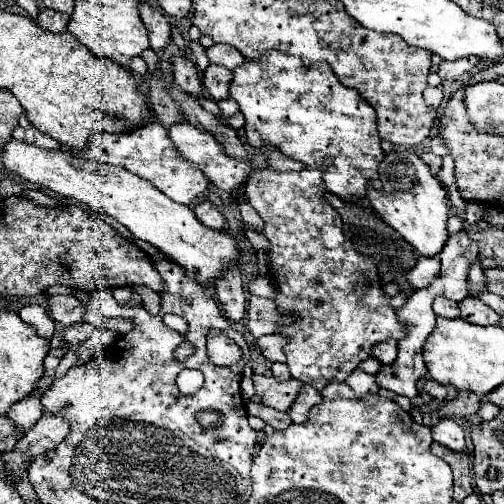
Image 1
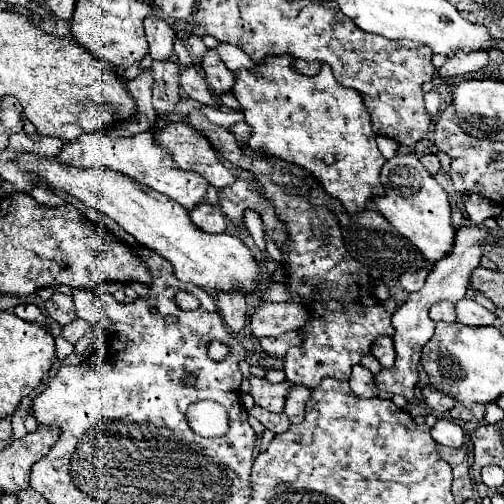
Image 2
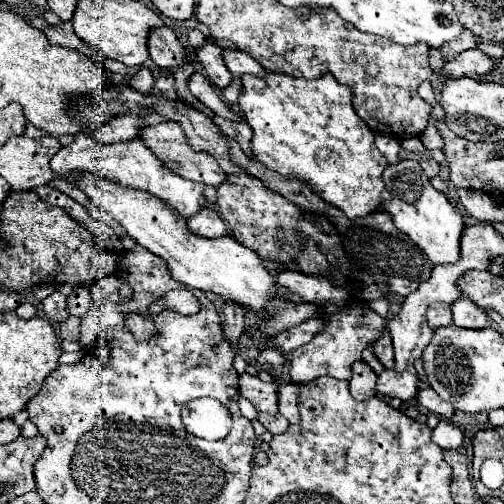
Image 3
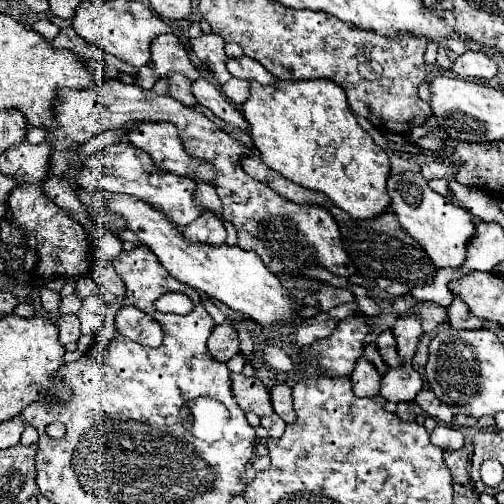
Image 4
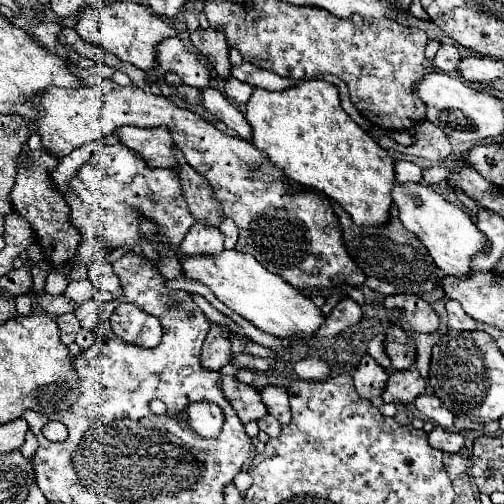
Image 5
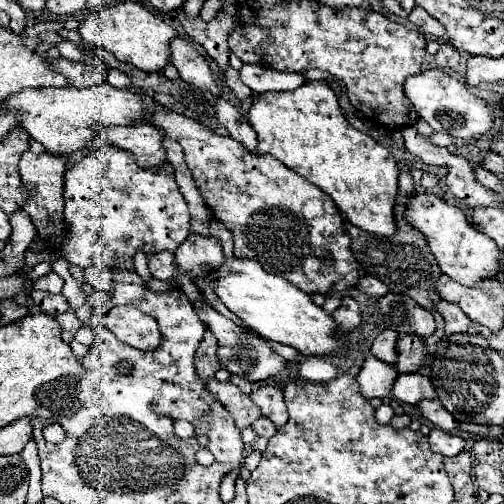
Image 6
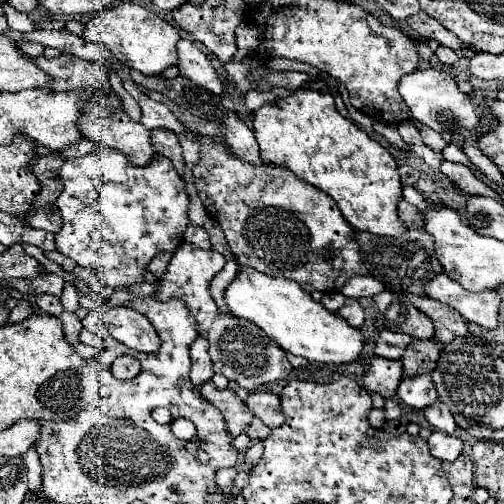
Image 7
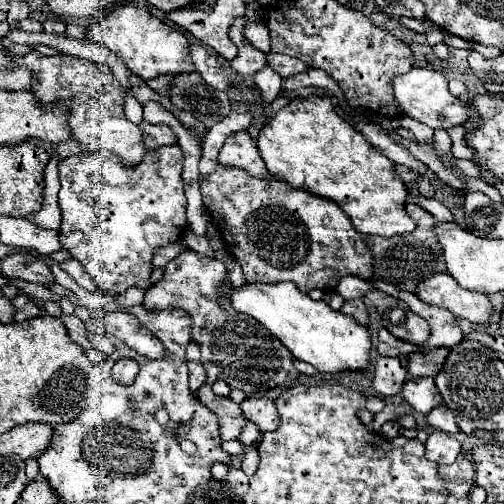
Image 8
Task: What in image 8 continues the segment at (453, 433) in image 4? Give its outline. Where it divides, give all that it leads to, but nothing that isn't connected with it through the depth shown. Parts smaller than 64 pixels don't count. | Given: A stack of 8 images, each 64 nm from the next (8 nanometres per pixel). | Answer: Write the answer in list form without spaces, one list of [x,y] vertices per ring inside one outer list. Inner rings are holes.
[[[434,430],[426,440],[426,458],[436,464],[452,464],[460,450],[458,440],[440,430]]]

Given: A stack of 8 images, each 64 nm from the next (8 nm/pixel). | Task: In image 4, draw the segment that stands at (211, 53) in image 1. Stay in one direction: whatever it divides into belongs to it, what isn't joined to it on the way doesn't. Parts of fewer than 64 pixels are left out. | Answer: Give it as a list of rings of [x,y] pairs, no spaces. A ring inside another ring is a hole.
[[[246,56],[230,58],[228,60],[228,72],[234,78],[256,80],[258,84],[276,84],[276,76],[272,76],[264,66],[256,64],[256,60],[248,60]]]

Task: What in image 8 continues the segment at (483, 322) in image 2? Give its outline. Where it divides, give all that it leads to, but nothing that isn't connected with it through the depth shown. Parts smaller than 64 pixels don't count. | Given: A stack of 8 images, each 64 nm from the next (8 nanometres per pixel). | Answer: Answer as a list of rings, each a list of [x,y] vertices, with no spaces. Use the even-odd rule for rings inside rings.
[[[370,278],[368,282],[370,282],[374,288],[382,290],[384,294],[394,296],[394,298],[406,302],[408,308],[410,308],[414,314],[422,316],[422,318],[430,324],[430,338],[426,340],[424,350],[434,350],[434,348],[440,348],[440,346],[452,348],[452,346],[456,346],[456,344],[464,338],[464,334],[462,334],[460,326],[456,324],[456,318],[452,316],[452,312],[448,312],[448,310],[444,310],[444,308],[428,306],[428,304],[424,304],[422,300],[416,300],[414,294],[402,292],[402,290],[398,290],[396,286],[386,284],[384,280],[374,280],[374,278]]]

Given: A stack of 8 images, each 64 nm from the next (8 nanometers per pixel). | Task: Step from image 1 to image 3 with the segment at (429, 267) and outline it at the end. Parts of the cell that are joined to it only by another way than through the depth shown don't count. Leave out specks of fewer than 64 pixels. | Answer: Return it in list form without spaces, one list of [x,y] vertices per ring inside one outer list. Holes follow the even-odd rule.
[[[394,276],[394,278],[388,278],[388,286],[390,286],[392,292],[396,292],[396,294],[400,294],[400,296],[408,296],[410,292],[414,292],[414,290],[418,288],[418,282],[412,282],[412,280],[408,280],[408,278],[398,278],[398,276]]]

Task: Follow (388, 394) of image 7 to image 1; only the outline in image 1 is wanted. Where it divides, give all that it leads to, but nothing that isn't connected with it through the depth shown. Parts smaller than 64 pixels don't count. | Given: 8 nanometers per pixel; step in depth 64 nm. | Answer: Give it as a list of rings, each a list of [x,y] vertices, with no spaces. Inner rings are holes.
[[[356,368],[348,378],[346,378],[346,384],[356,392],[356,396],[366,396],[366,394],[378,394],[378,386],[376,386],[376,380],[372,374],[366,374],[362,372],[360,368]]]

